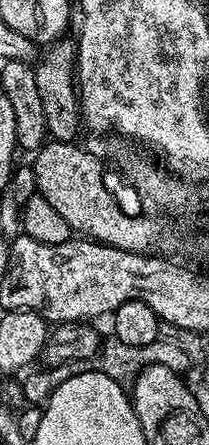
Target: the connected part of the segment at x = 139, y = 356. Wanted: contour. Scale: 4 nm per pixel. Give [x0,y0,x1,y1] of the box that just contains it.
[23,336,191,403]

